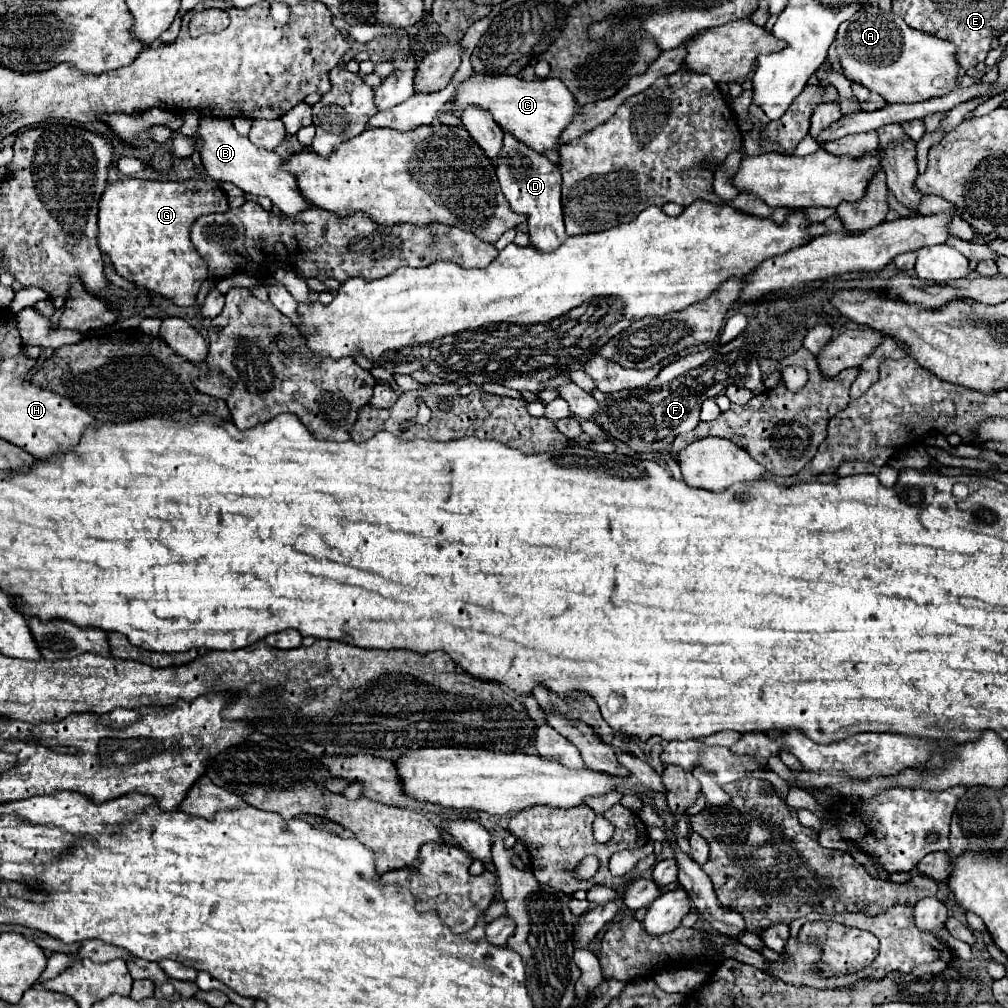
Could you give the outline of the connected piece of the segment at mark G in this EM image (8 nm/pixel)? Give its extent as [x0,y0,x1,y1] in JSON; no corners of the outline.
[98,179,228,305]

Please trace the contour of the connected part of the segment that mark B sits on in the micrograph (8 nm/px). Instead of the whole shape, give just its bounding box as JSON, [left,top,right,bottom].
[192,117,310,215]

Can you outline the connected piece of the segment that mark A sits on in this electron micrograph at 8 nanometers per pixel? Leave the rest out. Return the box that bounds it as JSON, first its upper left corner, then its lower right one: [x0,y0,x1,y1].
[838,11,958,103]

